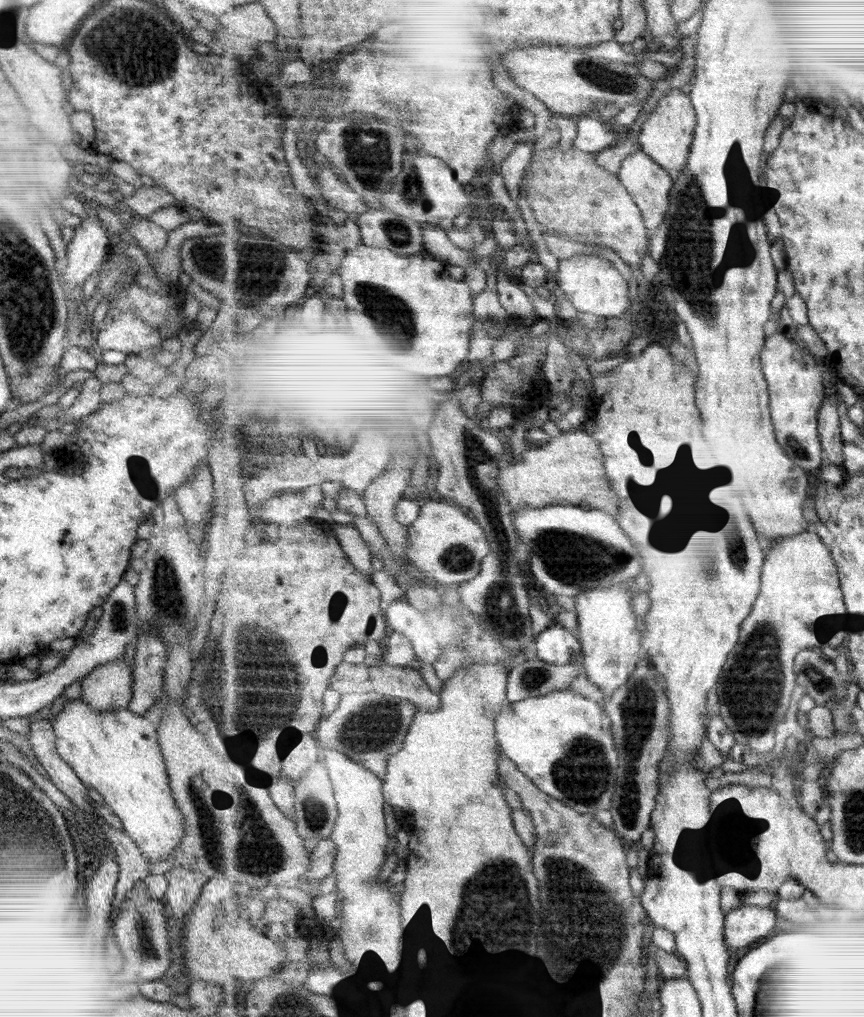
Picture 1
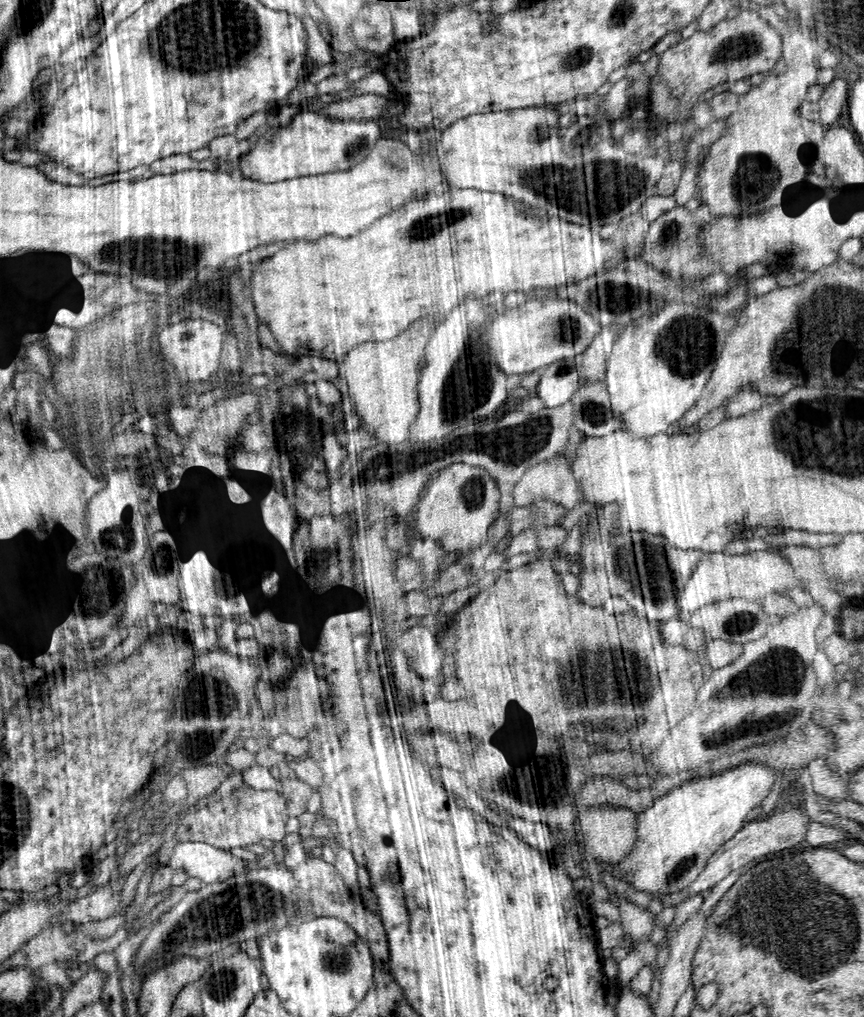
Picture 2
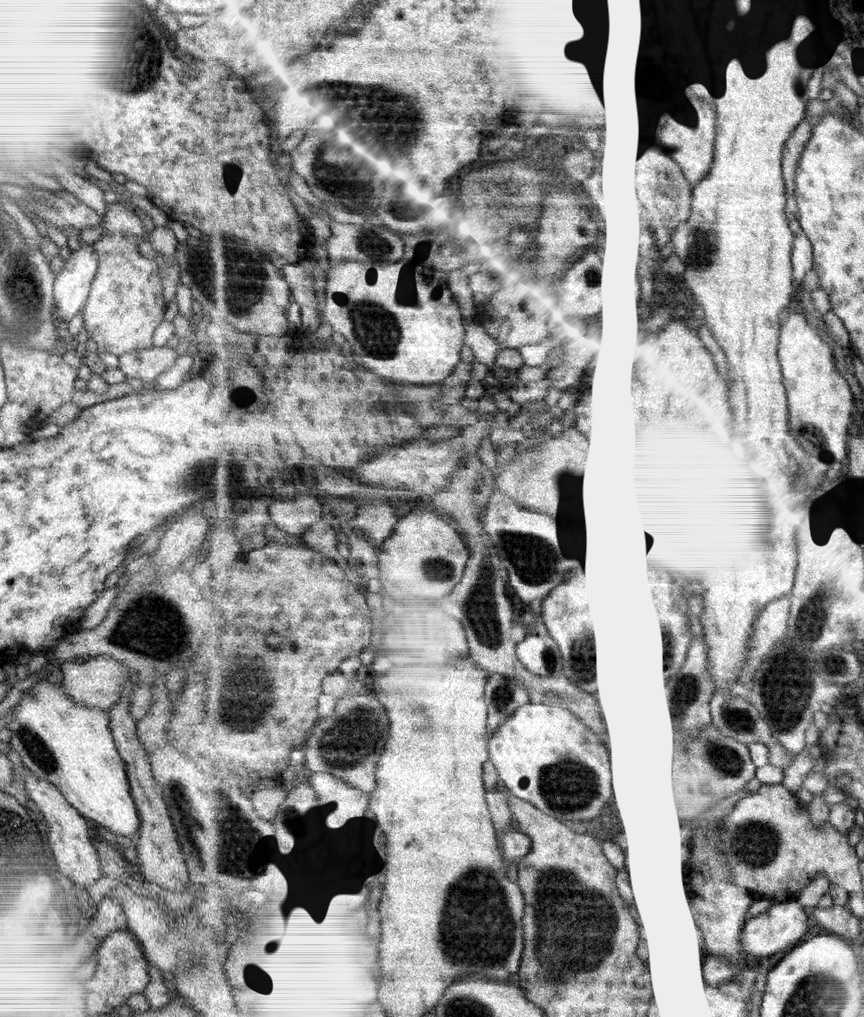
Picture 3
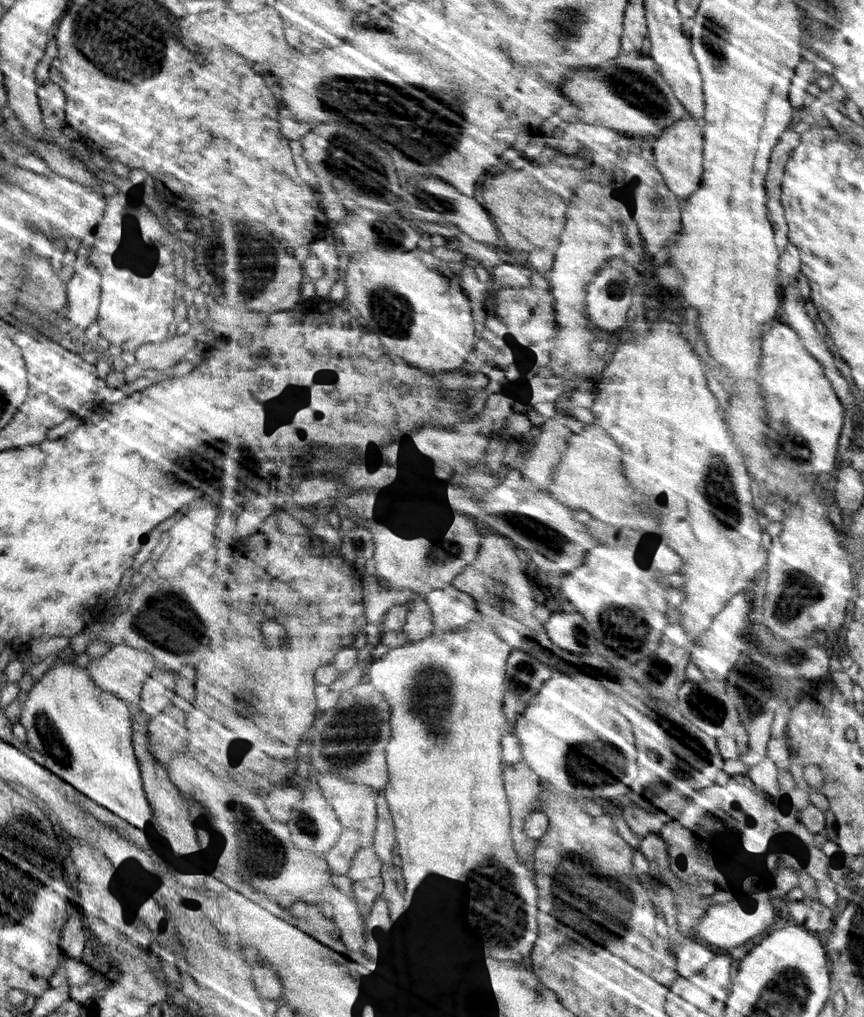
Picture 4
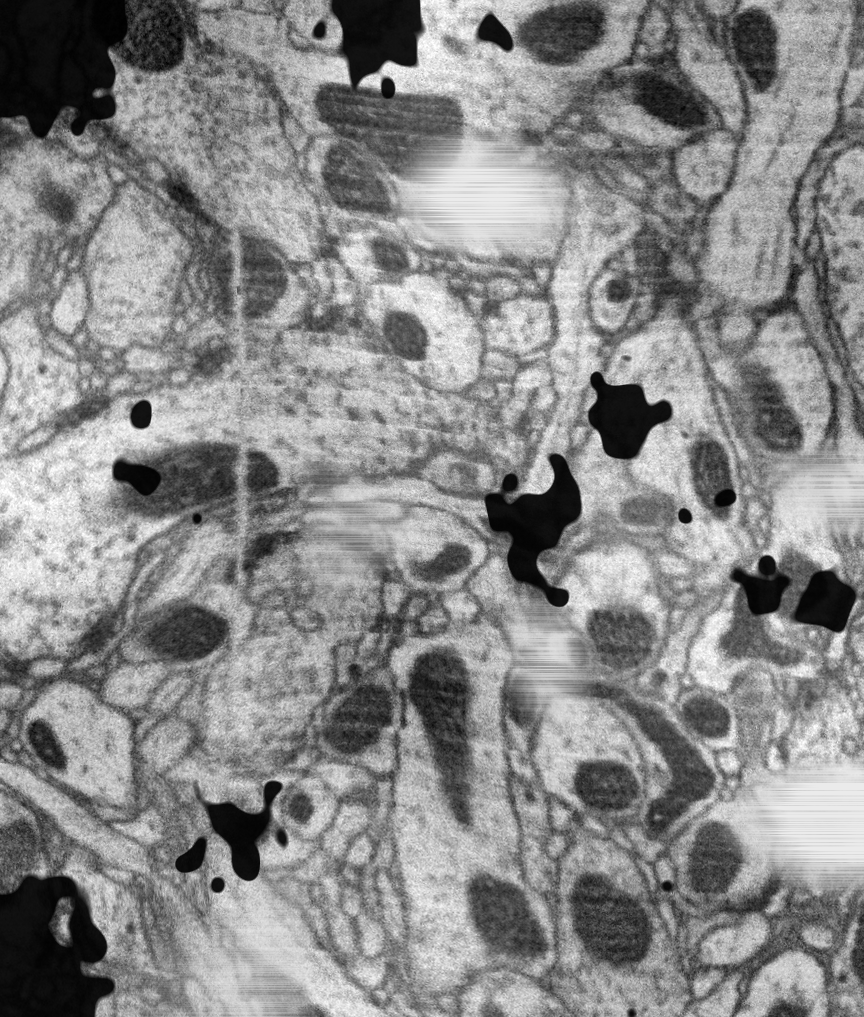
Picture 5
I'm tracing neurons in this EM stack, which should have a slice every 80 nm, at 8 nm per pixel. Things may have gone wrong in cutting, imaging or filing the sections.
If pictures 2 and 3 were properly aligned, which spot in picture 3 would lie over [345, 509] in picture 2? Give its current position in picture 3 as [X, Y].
[432, 436]

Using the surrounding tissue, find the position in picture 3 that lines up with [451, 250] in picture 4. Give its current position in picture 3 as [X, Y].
[436, 258]

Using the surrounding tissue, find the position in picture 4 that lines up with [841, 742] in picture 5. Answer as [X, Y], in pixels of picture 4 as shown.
[842, 733]

